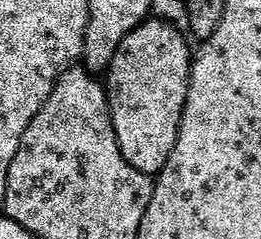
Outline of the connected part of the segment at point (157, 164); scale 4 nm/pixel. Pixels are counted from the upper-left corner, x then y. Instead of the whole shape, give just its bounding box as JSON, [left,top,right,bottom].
[107,19,191,175]

